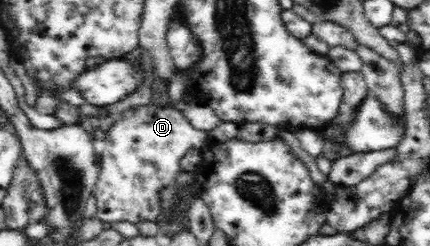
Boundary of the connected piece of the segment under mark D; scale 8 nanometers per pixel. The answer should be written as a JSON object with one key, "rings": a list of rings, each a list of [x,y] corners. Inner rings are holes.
{"rings":[[[151,103],[139,107],[135,117],[121,117],[107,133],[107,147],[101,147],[100,172],[93,191],[97,215],[102,222],[156,221],[161,215],[160,190],[176,181],[180,173],[179,161],[189,149],[210,143],[207,131],[195,129],[178,107],[155,106]]]}

